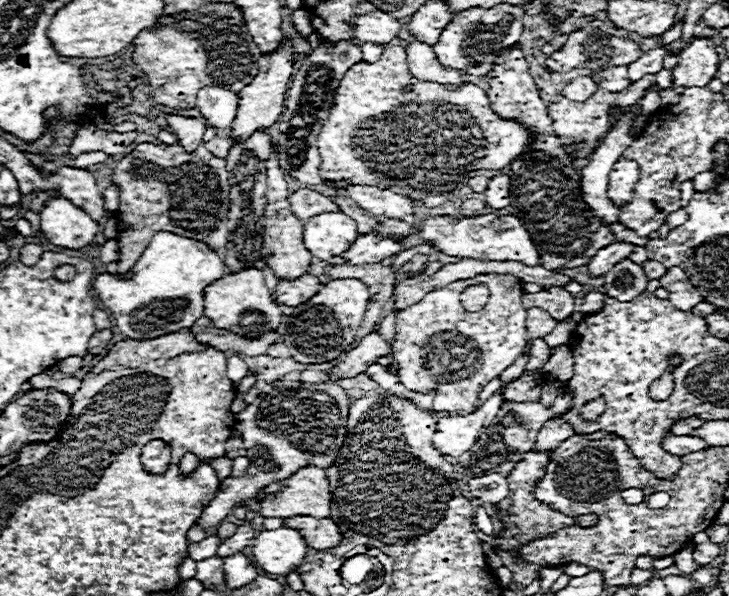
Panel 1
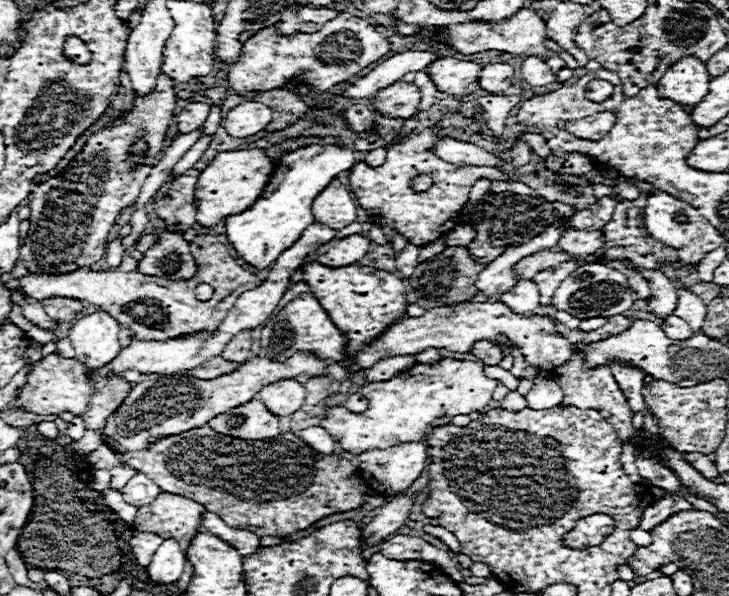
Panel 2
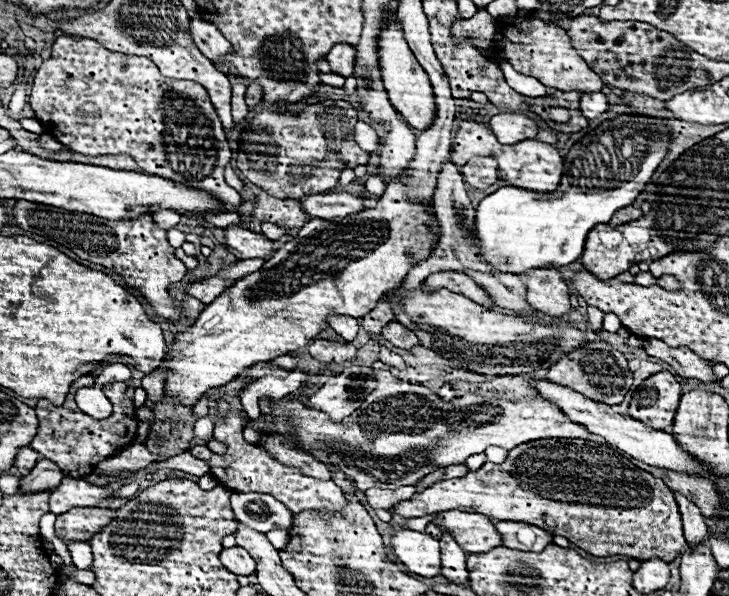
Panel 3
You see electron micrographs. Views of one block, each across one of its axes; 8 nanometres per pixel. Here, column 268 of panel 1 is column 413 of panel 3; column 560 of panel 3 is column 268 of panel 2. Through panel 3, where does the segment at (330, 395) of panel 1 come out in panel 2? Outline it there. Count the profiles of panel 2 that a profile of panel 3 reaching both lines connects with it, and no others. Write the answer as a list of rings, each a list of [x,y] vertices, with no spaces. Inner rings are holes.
[[[250,400],[246,406],[214,416],[208,426],[218,434],[242,440],[264,440],[280,434],[280,418],[270,414],[260,400]]]

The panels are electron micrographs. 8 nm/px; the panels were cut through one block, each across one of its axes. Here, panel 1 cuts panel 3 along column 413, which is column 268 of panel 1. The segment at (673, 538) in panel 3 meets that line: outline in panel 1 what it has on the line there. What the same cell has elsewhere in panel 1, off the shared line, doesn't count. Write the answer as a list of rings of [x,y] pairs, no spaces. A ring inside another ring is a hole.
[[[302,468],[292,474],[278,494],[260,502],[264,518],[292,518],[292,516],[330,516],[330,484],[322,468]]]

